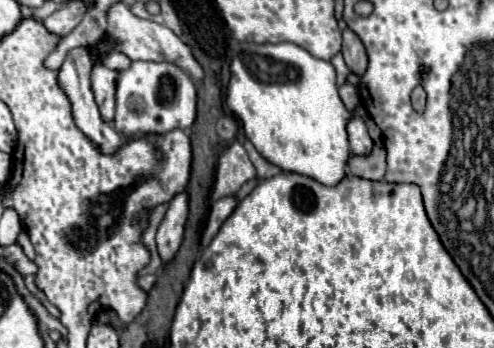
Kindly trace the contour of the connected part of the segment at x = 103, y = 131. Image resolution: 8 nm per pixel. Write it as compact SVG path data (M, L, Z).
M70 50L58 70L58 86L62 86L62 92L70 98L70 106L72 106L72 118L74 118L74 124L90 138L90 142L94 142L96 150L102 152L102 154L114 154L122 144L122 136L114 130L114 126L106 124L102 118L100 118L100 112L98 112L98 106L94 102L94 96L92 96L92 88L90 88L90 70L92 70L92 62L90 62L90 56L86 50Z

